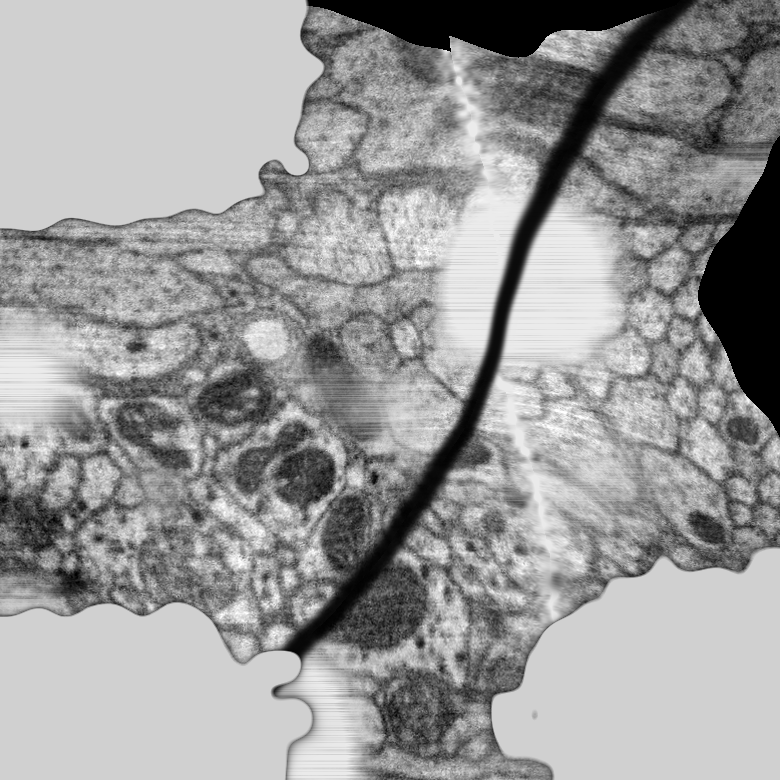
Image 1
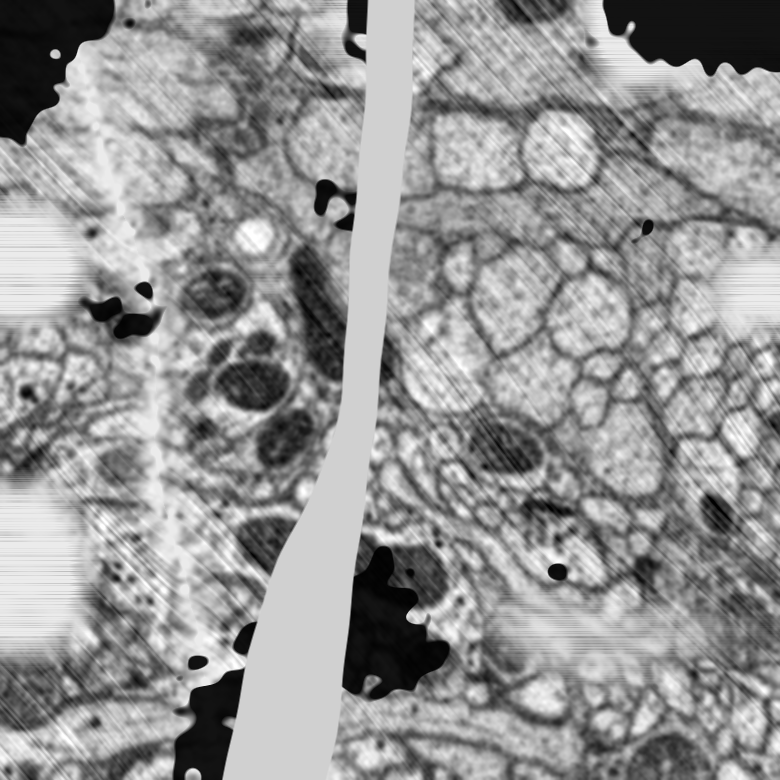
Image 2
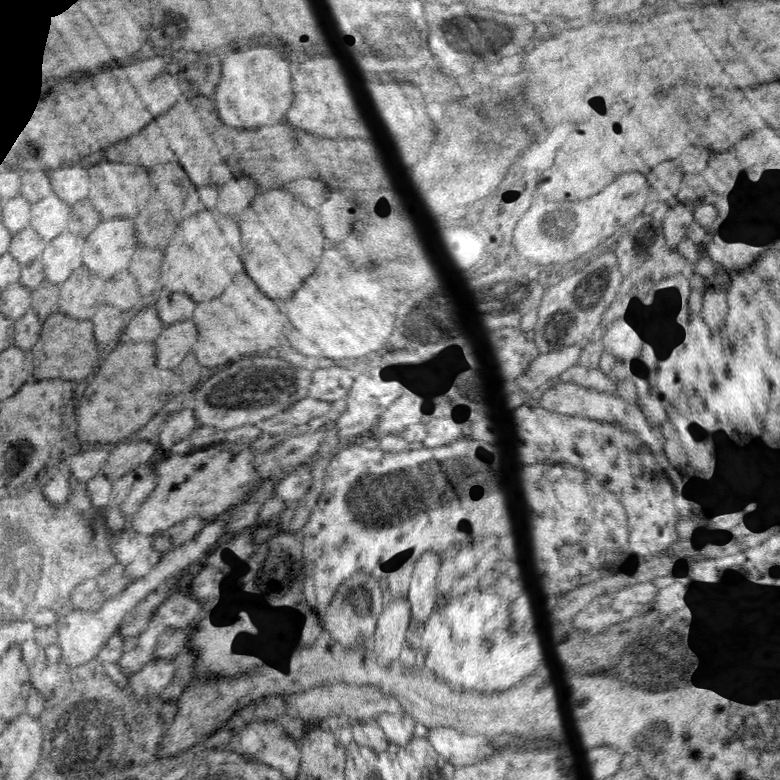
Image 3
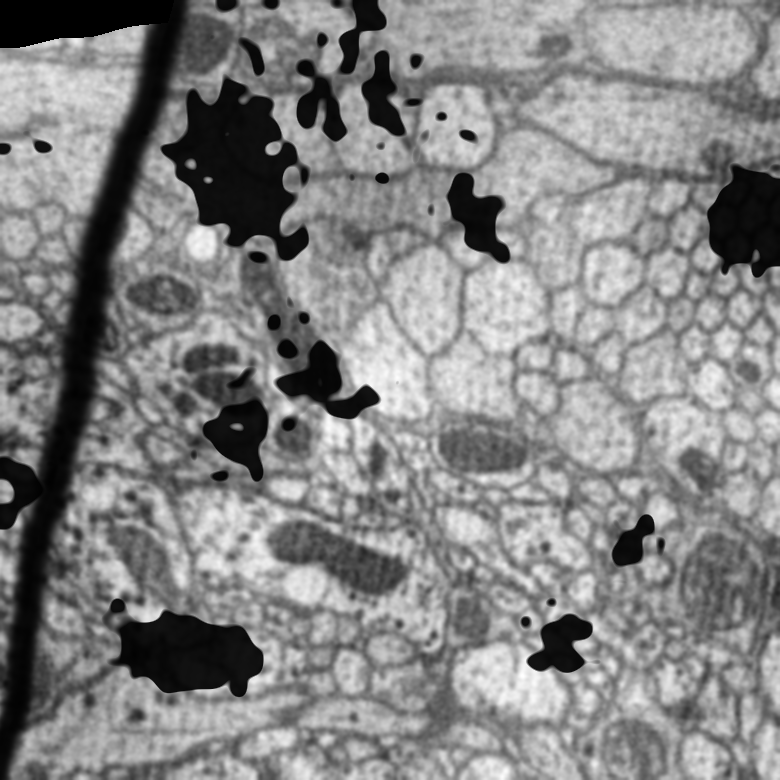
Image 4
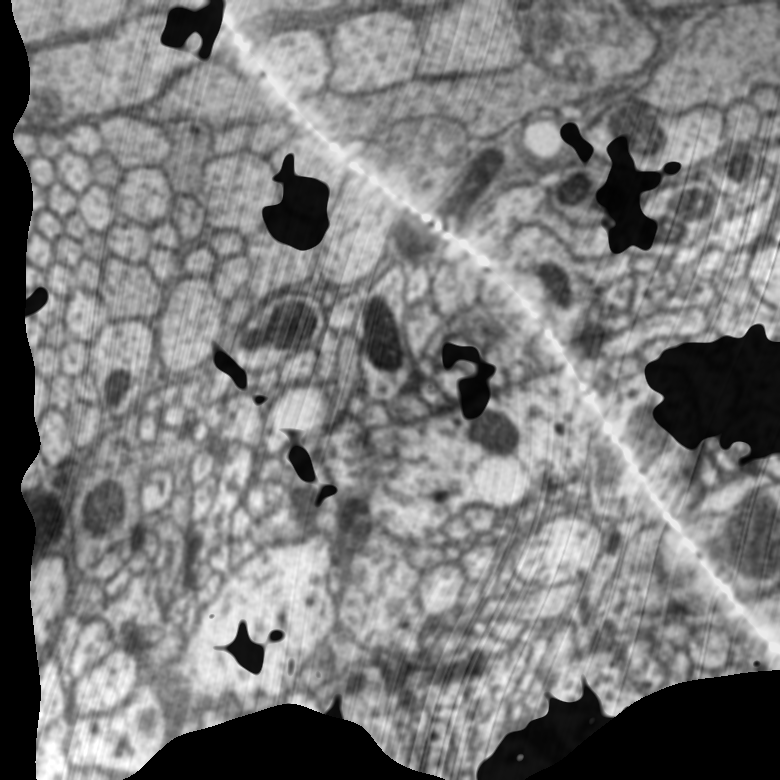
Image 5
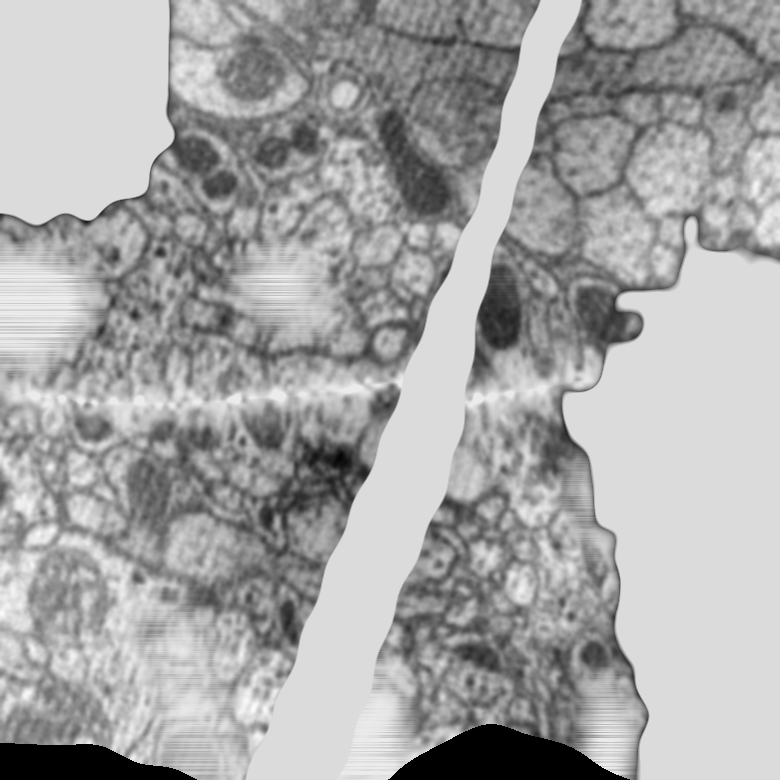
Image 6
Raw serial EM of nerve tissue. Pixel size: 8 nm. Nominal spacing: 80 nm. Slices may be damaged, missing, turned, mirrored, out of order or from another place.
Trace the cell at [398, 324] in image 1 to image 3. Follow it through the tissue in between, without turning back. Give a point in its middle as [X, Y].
[335, 210]

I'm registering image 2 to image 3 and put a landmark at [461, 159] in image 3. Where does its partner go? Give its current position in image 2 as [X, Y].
[258, 153]

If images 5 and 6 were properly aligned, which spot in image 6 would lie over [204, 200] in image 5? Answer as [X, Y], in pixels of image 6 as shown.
[704, 184]

